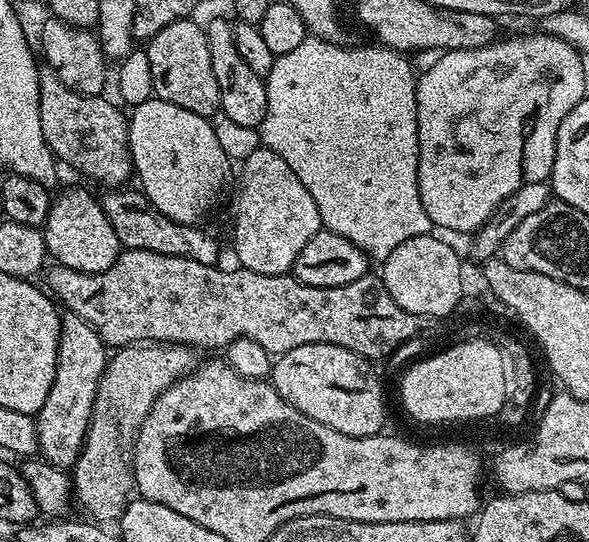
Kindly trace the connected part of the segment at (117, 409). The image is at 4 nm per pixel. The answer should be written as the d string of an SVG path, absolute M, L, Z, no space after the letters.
M134 342L132 344L127 344L116 349L117 352L108 357L105 372L101 376L101 385L97 387L97 397L95 398L95 402L93 403L93 417L91 418L91 422L89 423L89 433L85 435L85 445L83 446L83 450L79 454L79 458L73 464L71 469L71 481L72 481L72 495L75 497L76 503L77 500L81 503L81 508L86 512L84 515L86 517L92 518L97 522L109 522L105 520L113 520L113 522L120 521L122 514L125 512L125 507L129 505L131 497L135 492L135 485L133 483L133 473L131 471L130 465L127 463L126 457L125 460L121 457L121 448L128 449L130 445L136 441L137 432L141 428L142 422L147 418L147 414L151 410L151 406L155 402L155 398L159 398L159 394L163 391L167 386L171 386L176 380L180 380L182 376L187 372L193 371L195 367L195 359L193 360L193 356L195 356L194 349L190 348L187 344L158 344L156 342Z

